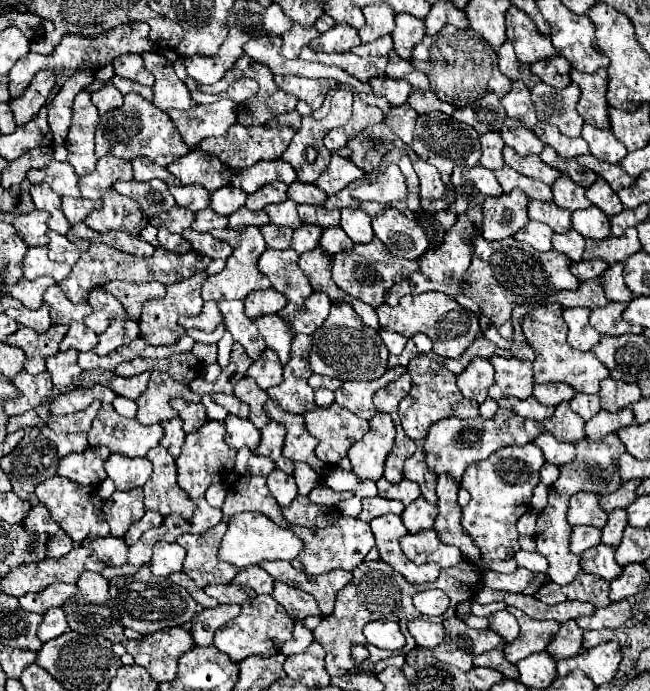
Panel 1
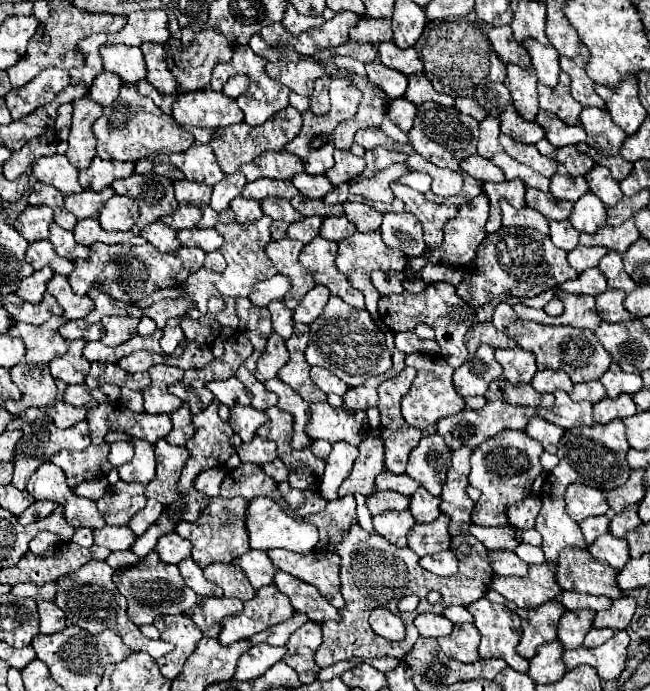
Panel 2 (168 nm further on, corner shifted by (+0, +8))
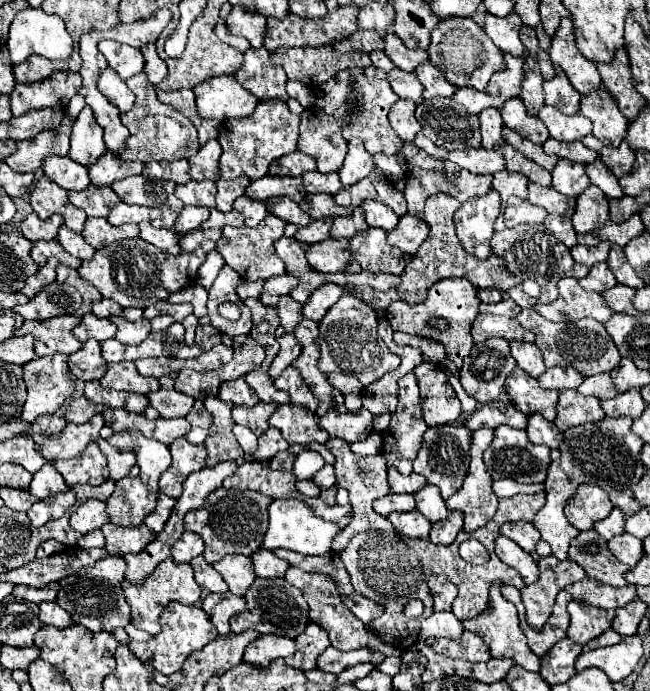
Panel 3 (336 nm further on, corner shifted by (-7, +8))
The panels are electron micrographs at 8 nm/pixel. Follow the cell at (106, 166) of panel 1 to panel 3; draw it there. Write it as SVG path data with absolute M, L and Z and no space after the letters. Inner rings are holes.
M106 150L102 158L98 158L98 162L88 168L94 186L110 186L116 180L138 176L142 174L142 170L142 162L122 162L112 150Z

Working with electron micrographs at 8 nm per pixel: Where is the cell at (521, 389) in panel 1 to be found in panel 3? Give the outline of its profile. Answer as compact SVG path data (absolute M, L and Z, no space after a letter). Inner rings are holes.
M510 342L510 350L512 350L512 356L514 356L518 368L522 368L526 374L530 374L532 378L538 378L544 374L544 370L546 370L544 358L536 344Z

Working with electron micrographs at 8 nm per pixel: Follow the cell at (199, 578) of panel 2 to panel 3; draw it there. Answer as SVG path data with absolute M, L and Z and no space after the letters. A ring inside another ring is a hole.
M196 556L190 562L190 566L194 570L194 578L200 584L200 588L204 588L208 592L220 592L220 594L228 590L228 584L224 582L224 578L204 560L204 556Z

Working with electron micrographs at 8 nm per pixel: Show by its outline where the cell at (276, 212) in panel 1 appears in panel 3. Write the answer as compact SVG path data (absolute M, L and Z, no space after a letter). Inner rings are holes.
M270 198L266 200L268 212L282 218L288 224L296 224L296 226L306 226L310 222L310 218L304 214L304 210L300 208L300 204L296 204L290 198Z

